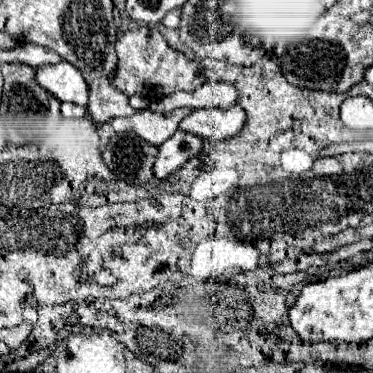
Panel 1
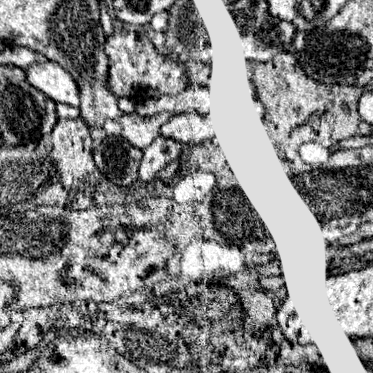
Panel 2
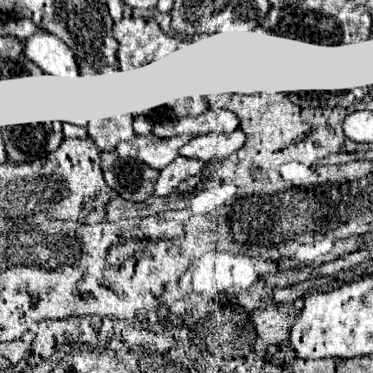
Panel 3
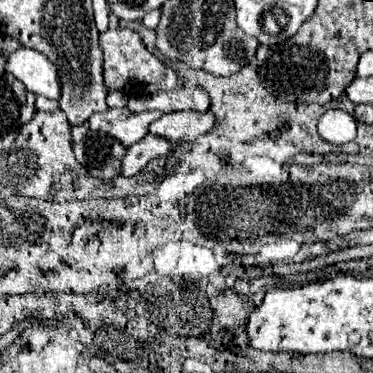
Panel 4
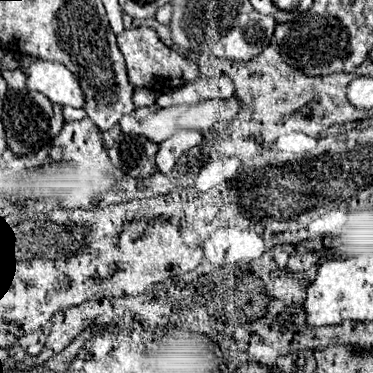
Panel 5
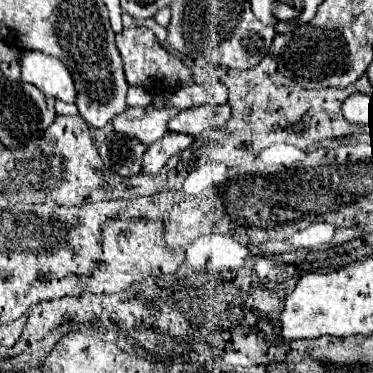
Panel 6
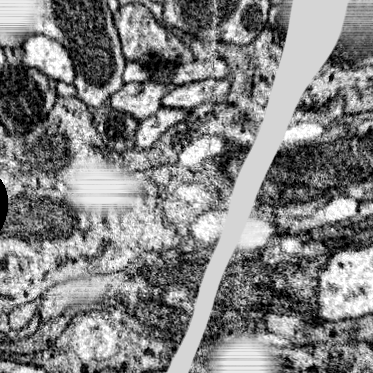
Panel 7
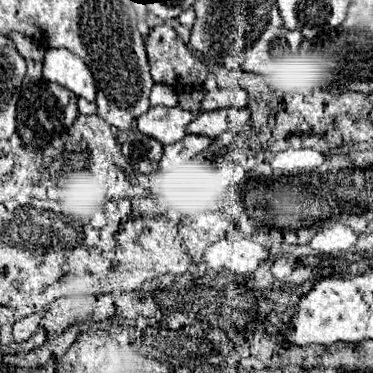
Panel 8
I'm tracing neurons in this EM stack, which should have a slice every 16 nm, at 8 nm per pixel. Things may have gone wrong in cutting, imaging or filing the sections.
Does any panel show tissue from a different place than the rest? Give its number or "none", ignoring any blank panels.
none

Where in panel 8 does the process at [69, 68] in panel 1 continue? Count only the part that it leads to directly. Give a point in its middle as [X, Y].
[61, 66]

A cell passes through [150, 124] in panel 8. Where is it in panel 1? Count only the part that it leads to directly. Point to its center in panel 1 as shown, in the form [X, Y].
[156, 129]

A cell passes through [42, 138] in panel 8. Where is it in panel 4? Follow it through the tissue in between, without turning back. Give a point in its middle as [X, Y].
[2, 105]

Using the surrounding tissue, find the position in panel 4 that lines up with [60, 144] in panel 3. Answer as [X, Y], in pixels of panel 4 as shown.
[33, 118]

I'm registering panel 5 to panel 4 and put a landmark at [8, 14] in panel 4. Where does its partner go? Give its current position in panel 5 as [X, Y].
[23, 30]

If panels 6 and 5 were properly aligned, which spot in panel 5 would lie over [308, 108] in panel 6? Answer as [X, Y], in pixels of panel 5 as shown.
[314, 94]

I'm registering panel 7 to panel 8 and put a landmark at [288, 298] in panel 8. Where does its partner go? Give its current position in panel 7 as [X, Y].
[303, 272]

